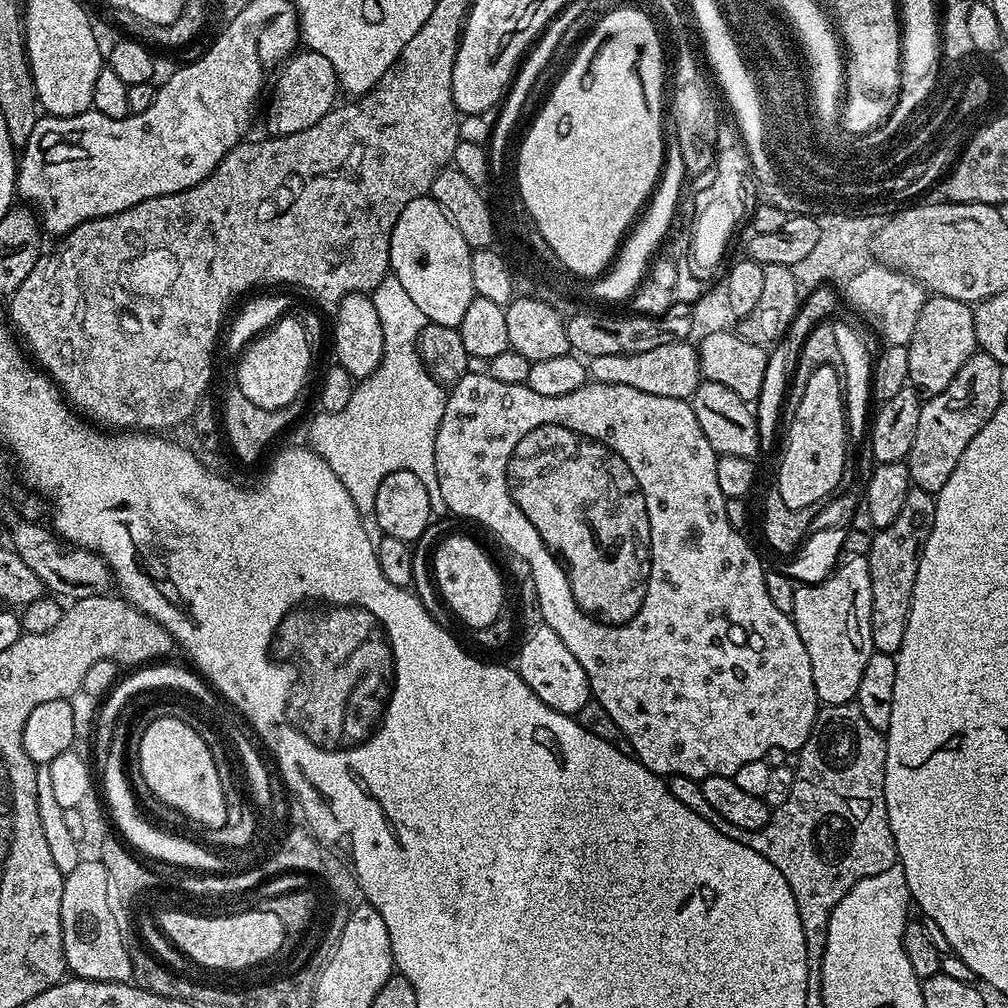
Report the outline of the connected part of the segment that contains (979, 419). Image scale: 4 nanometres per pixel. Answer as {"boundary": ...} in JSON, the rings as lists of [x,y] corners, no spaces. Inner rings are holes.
{"boundary":[[[978,350],[964,363],[962,370],[958,370],[954,382],[950,382],[946,390],[928,396],[921,403],[914,446],[910,446],[906,461],[909,478],[915,487],[935,494],[946,486],[950,474],[954,474],[954,466],[958,466],[958,458],[962,458],[966,446],[970,446],[974,434],[990,422],[994,410],[998,410],[1000,401],[1005,399],[1004,372],[1002,365],[990,358],[990,354]]]}

